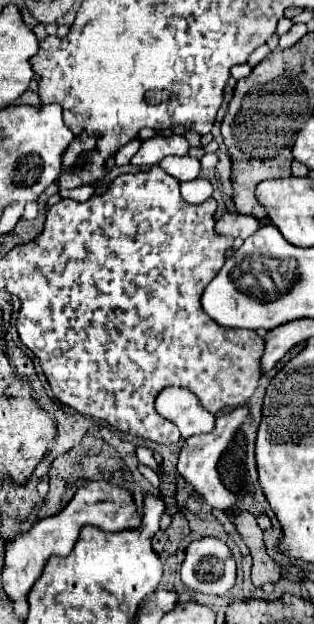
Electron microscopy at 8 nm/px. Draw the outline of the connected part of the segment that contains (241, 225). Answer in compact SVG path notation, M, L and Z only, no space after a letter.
M225 212L217 220L215 230L217 230L217 234L245 240L251 234L255 234L259 230L259 226L261 226L259 220L253 218L253 216L245 216L245 214L239 214L239 212Z

